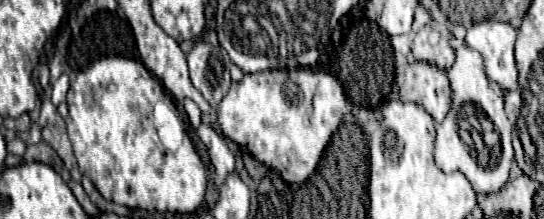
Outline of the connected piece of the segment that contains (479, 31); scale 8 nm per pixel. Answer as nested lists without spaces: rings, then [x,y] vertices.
[[[480,22],[466,34],[466,44],[484,58],[486,74],[502,90],[518,88],[518,70],[514,62],[516,28],[506,22]]]

